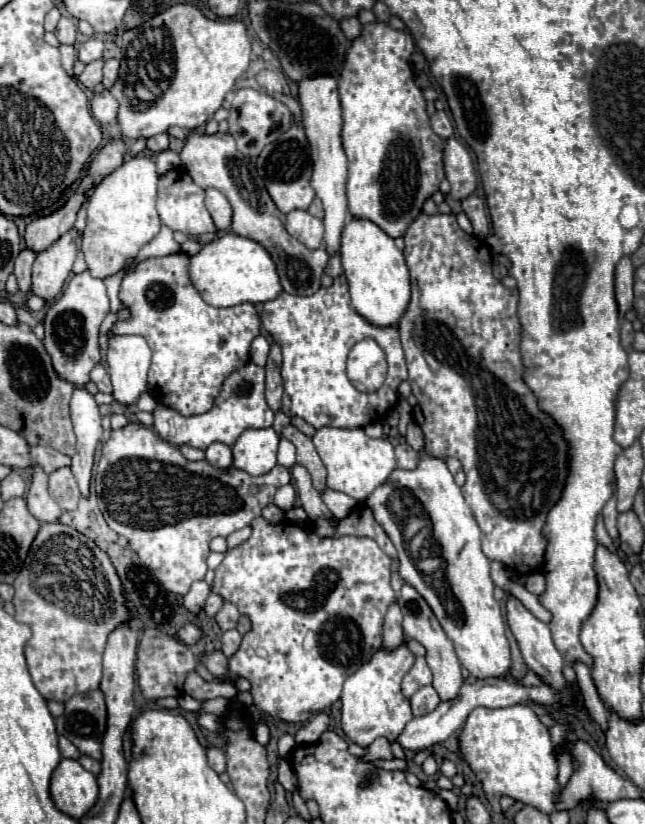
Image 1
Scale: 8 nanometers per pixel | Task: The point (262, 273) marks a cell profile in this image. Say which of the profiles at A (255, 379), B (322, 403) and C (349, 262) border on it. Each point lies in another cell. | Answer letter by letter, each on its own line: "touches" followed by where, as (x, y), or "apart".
A: apart
B: touches (271, 298)
C: apart

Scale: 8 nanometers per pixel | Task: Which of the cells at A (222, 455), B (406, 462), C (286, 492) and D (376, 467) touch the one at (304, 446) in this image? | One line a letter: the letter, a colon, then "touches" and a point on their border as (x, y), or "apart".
A: apart
B: apart
C: apart
D: touches (321, 461)

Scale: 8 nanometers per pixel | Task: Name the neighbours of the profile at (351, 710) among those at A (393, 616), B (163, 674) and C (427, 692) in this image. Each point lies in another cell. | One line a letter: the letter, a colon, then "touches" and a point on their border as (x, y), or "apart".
A: touches (393, 650)
B: apart
C: touches (410, 708)

